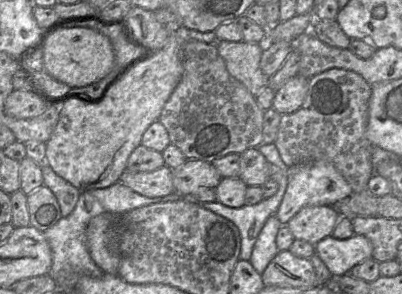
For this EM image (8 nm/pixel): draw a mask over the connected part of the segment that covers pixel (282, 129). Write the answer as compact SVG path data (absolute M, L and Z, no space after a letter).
M332 68L311 77L302 106L294 113L281 116L274 144L286 166L290 168L318 160L327 160L348 181L354 193L367 190L368 182L375 173L372 162L374 146L366 134L371 93L371 85L351 70Z

